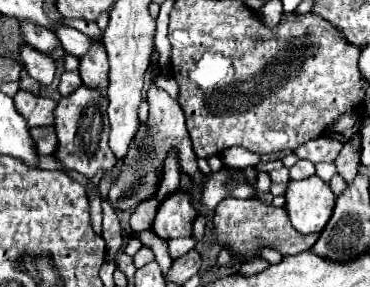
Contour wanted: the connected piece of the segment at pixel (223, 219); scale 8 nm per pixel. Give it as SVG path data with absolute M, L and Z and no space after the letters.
M225 197L225 209L215 211L213 227L215 227L215 235L211 239L217 241L219 245L231 249L237 255L249 255L263 245L277 249L281 255L297 255L301 251L309 251L313 247L315 239L319 237L319 233L311 233L311 235L297 233L291 227L291 221L283 207L263 205L263 203L259 203L259 199Z

